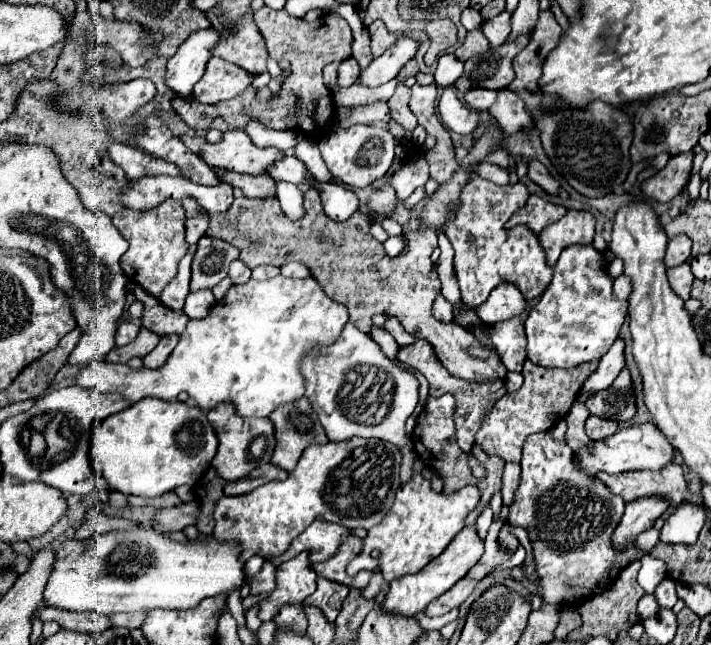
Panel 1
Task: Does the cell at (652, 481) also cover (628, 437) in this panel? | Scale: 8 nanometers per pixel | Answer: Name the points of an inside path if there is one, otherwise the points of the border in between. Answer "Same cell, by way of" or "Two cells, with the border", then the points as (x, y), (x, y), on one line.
Two cells, with the border (594, 477), (596, 473), (602, 471), (609, 474), (641, 470), (657, 471), (664, 468), (667, 464), (674, 462)

